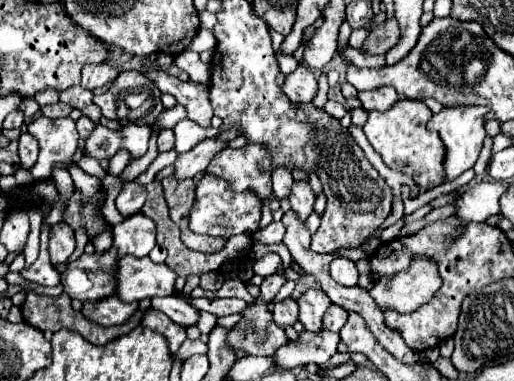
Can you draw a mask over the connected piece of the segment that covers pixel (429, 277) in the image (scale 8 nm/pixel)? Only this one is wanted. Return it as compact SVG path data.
M412 255L408 273L382 277L370 291L380 309L394 309L398 313L412 313L424 305L440 289L436 261L428 255Z

